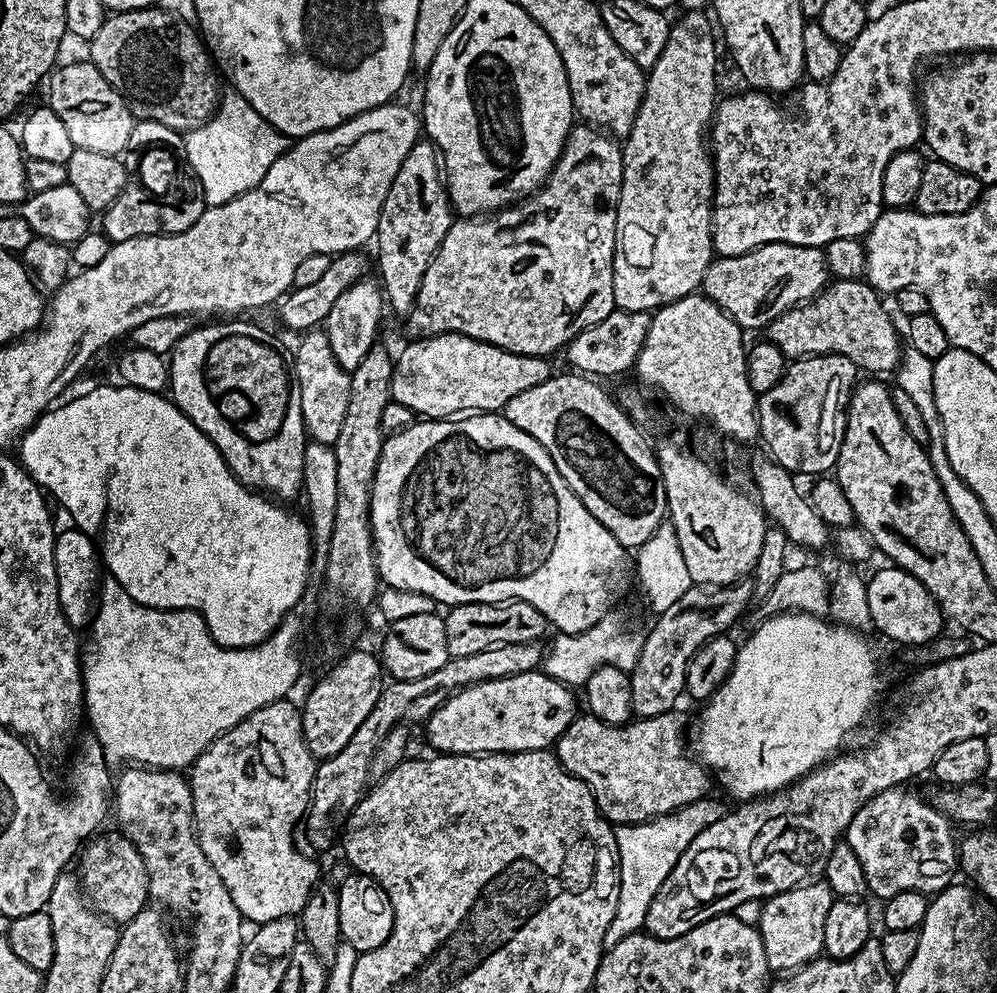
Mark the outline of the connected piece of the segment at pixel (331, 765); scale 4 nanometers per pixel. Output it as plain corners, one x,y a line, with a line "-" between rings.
537,642
495,644
493,648
487,648
478,654
451,657
446,666
434,670
434,674
426,674
426,678
385,683
380,689
378,702
374,702
374,710
366,714
366,719
362,726
358,726
358,730
354,730
350,742
346,742
346,746
342,746
338,754
321,760
316,765
316,777
312,783
312,795
306,813
308,836
313,844
318,848
330,847
335,842
340,827
343,824
345,827
351,821
352,811
360,805
372,780
370,766
374,762
374,754
378,746
382,746
382,738
386,738
390,729
416,724
419,720
420,723
427,722
453,694
471,684
537,671
546,655
545,649
540,647

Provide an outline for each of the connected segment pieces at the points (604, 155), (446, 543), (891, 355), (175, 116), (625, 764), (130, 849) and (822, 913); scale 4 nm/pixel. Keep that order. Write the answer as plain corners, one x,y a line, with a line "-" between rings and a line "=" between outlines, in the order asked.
576,126
568,134
568,143
564,146
564,153
560,161
552,167
552,175
548,177
543,188
533,192
531,196
500,209
499,212
487,218
456,218
453,219
450,230
446,230
446,238
442,238
442,246
434,254
430,266
426,266
426,274
422,274
422,286
418,286
416,301
408,311
403,321
409,337
423,338
426,336
441,336
447,332
469,336
487,344
498,346
507,352
519,356
551,357
551,352
567,349
570,341
582,330
602,322
616,308
614,302
614,278
612,277
612,263
614,262
614,242
616,241
616,211
620,201
620,187
624,177
624,153
621,145
607,131
595,126
=
468,414
463,418
445,418
442,420
417,419
406,430
387,437
382,446
382,454
378,458
378,470
372,483
372,497
368,517
372,523
372,542
376,545
376,571
379,579
387,587
410,590
418,594
426,594
440,606
458,604
493,604
503,600
525,600
538,610
542,610
553,629
564,634
575,634
590,630
597,622
617,607
616,604
624,596
628,583
633,583
634,568
630,563
629,549
621,546
582,506
582,502
570,490
570,486
558,474
551,454
542,447
530,434
518,430
503,414
=
833,279
817,296
783,312
769,324
766,338
789,360
838,354
850,358
861,373
895,373
900,367
902,336
896,333
896,324
880,300
883,300
881,293
863,279
=
159,6
112,12
87,48
90,63
120,91
136,120
162,122
187,134
207,123
220,105
221,77
201,33
=
676,710
660,712
657,716
636,718
621,725
607,724
593,716
580,714
560,735
554,751
564,769
577,776
591,790
596,804
608,821
616,826
641,824
644,820
664,816
709,795
709,773
699,759
690,755
689,745
688,748
684,745
684,720
678,713
=
113,830
105,836
99,836
97,835
83,849
79,857
79,860
81,859
80,868
78,867
80,886
95,911
99,912
105,920
123,926
129,924
144,908
149,907
146,862
134,846
134,842
130,842
130,838
119,831
=
823,879
815,880
767,897
759,905
761,908
758,931
762,946
766,950
766,962
773,973
791,974
824,952
826,914
830,914
834,895
831,886

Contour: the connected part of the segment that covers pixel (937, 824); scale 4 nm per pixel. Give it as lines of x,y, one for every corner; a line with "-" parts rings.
903,787
878,794
854,814
846,841
862,864
862,873
872,896
889,900
902,890
925,894
941,892
953,883
958,872
958,836
952,833
953,821
932,803

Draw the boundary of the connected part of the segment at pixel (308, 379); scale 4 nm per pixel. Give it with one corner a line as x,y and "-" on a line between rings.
324,330
305,332
299,337
299,340
300,345
295,345
294,348
294,359
296,362
298,390
302,398
304,431
313,441
335,445
338,433
342,431
342,422
346,419
346,406
350,402
350,373
335,360
334,353
330,348
330,341

